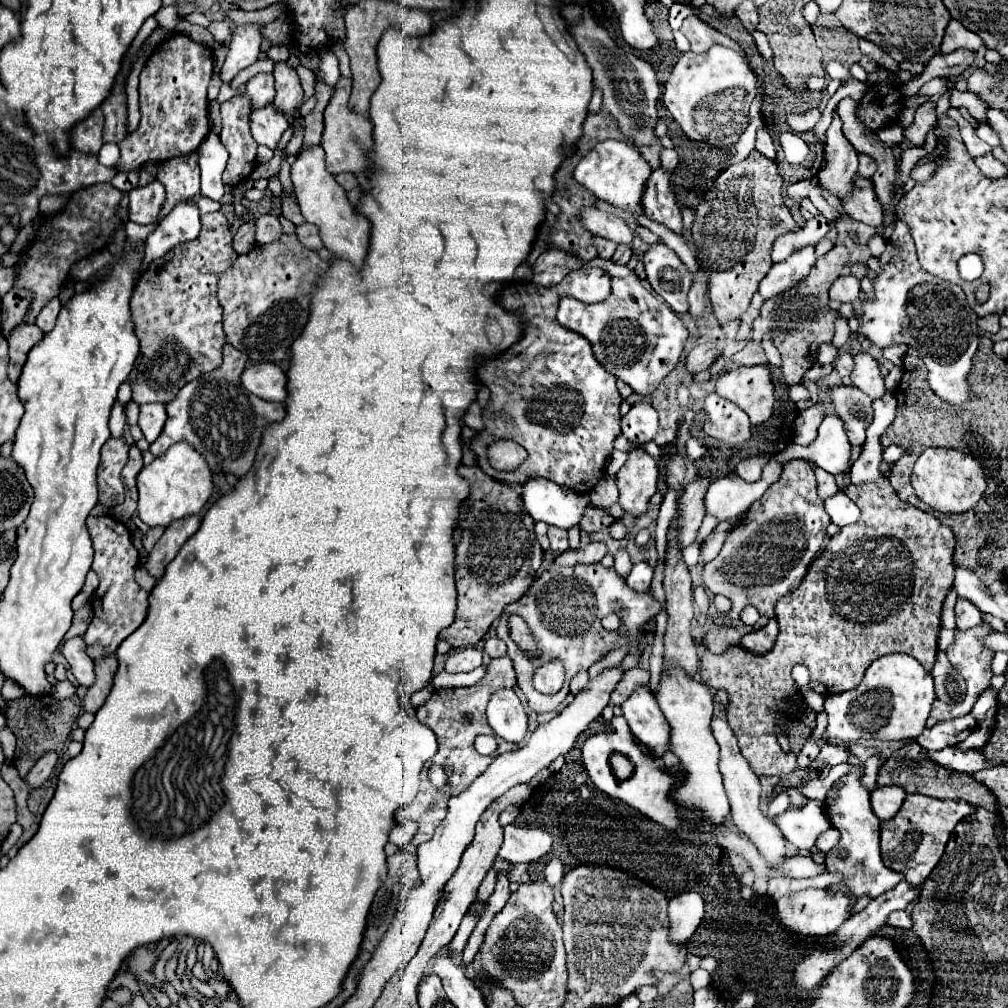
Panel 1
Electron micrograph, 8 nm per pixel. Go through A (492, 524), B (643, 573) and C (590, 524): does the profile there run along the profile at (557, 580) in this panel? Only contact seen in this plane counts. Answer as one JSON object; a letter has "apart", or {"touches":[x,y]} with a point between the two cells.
{"A":{"touches":[516,600]},"B":{"touches":[632,588]},"C":"apart"}

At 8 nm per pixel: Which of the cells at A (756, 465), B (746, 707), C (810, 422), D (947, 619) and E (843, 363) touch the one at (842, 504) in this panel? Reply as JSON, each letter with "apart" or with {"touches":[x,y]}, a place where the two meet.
{"A":"apart","B":{"touches":[856,506]},"C":"apart","D":"apart","E":"apart"}

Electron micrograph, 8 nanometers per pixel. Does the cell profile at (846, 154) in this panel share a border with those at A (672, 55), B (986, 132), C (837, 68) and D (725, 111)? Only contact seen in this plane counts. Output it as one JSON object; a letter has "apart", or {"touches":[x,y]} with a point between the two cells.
{"A":"apart","B":"apart","C":"apart","D":"apart"}

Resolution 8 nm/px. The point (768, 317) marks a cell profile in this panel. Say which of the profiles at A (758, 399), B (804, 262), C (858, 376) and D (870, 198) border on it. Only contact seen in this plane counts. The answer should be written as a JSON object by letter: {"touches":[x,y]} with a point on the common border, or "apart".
{"A":{"touches":[751,365]},"B":{"touches":[785,290]},"C":"apart","D":"apart"}

